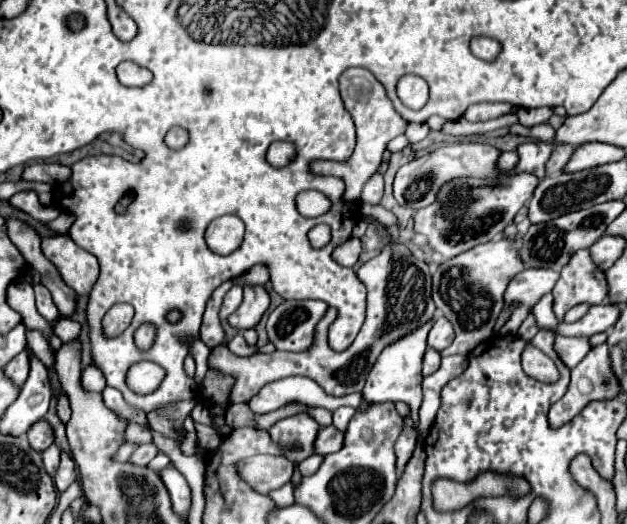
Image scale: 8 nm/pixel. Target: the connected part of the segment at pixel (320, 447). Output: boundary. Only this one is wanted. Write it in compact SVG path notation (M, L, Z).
M333 425L321 427L315 439L315 453L327 455L339 451L339 447L343 447L343 431L335 431Z

